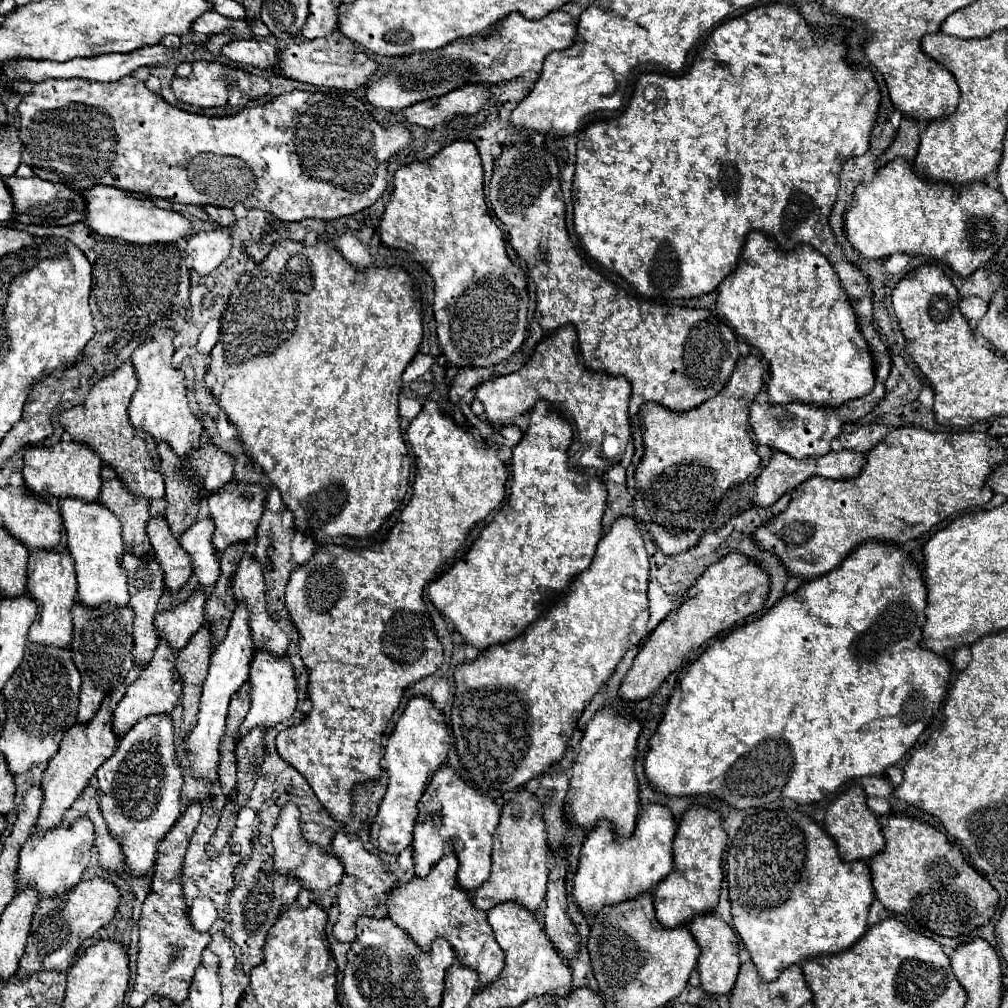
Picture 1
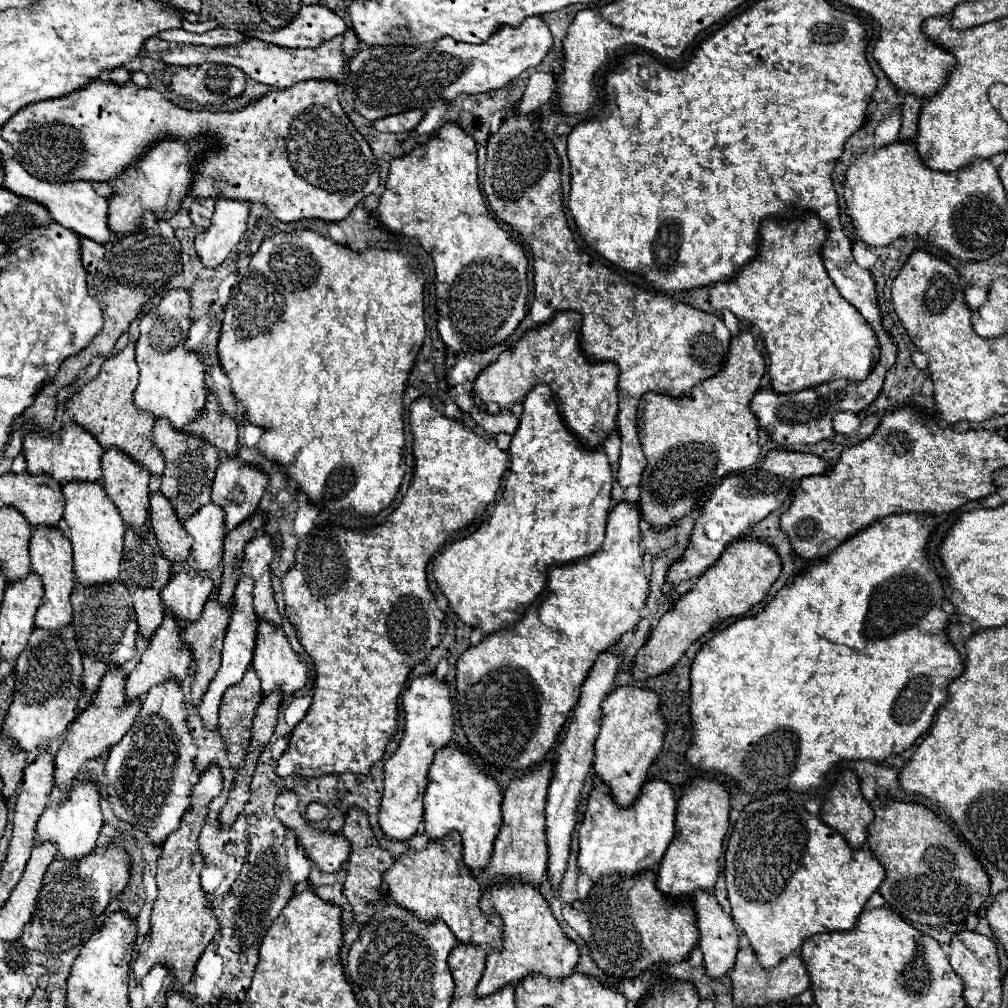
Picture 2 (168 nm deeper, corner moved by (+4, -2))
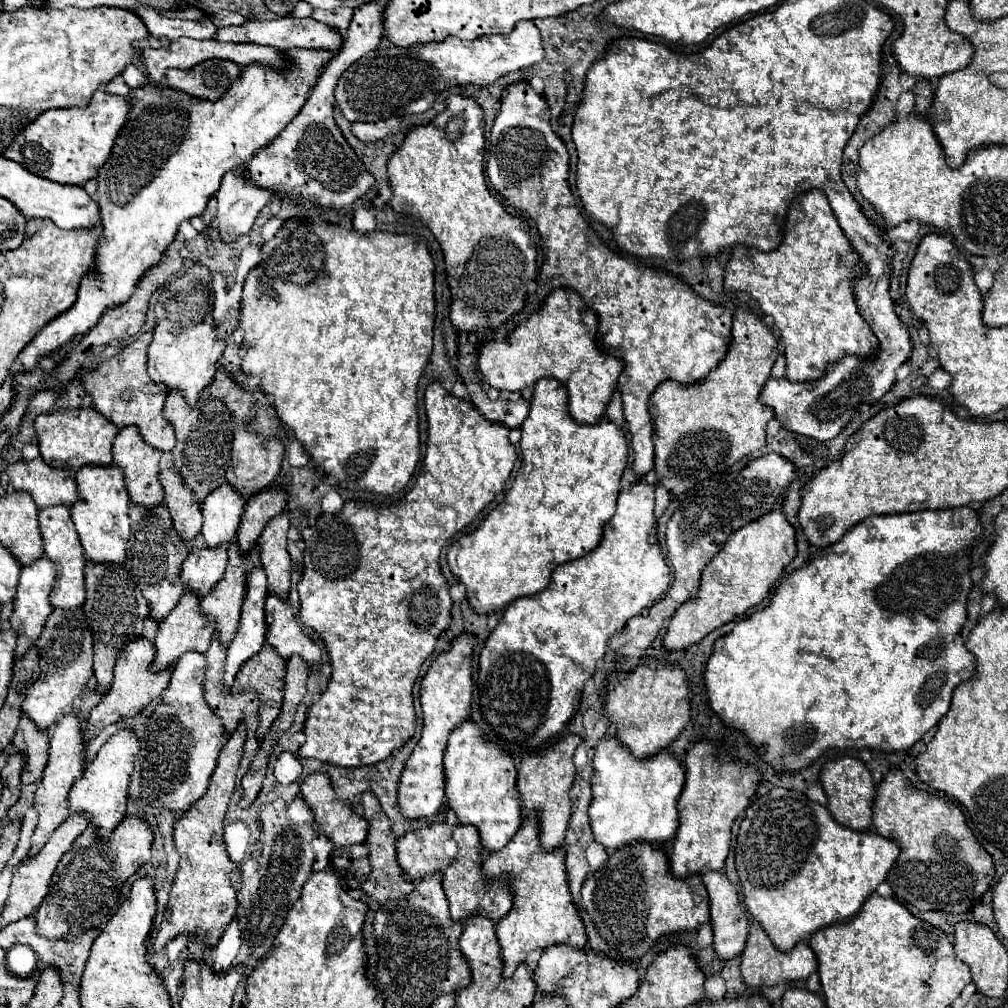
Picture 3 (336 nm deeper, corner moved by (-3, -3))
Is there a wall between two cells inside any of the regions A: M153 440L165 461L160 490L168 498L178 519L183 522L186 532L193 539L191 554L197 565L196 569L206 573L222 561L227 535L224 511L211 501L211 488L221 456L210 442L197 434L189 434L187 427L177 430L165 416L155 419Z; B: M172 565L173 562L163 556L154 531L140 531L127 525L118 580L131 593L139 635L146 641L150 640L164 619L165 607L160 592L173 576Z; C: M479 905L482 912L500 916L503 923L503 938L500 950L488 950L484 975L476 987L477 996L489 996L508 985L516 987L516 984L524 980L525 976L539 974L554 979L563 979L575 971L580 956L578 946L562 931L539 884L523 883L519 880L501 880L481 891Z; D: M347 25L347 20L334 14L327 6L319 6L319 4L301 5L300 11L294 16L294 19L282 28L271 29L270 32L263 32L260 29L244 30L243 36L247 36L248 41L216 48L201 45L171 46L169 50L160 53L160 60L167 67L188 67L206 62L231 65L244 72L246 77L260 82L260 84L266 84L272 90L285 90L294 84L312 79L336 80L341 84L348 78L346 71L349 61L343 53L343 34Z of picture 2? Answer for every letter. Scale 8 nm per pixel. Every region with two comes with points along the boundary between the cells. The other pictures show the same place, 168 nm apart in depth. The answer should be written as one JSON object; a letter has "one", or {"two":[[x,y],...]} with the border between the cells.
{"A":{"two":[[210,501],[198,508],[183,523]]},"B":"one","C":"one","D":{"two":[[342,35],[336,35],[317,47],[284,47],[259,38],[248,39]]}}

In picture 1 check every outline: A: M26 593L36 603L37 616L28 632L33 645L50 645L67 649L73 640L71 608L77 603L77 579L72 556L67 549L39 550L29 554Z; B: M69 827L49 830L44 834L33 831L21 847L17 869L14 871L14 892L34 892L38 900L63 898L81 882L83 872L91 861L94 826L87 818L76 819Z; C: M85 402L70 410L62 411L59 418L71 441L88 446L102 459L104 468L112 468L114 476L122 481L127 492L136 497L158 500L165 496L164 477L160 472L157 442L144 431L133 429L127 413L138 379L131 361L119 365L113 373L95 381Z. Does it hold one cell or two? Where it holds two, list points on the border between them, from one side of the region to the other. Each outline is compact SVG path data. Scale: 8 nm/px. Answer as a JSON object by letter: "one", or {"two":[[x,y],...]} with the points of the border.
{"A":"one","B":"one","C":"one"}

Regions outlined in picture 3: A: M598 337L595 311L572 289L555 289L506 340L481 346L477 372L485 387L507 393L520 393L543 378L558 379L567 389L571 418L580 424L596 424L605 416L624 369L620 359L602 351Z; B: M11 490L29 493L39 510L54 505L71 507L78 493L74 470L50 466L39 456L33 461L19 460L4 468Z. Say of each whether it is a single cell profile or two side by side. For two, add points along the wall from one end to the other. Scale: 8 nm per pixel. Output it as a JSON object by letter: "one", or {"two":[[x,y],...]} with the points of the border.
{"A":"one","B":"one"}

